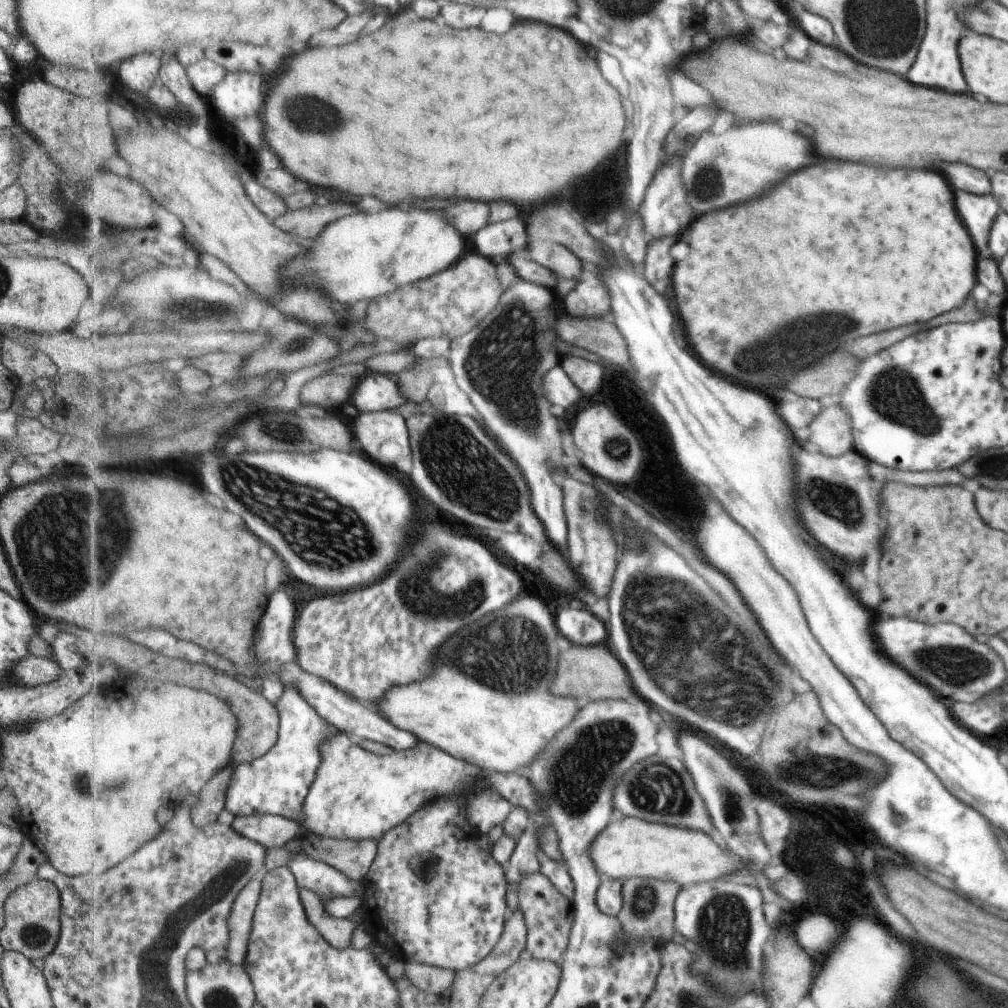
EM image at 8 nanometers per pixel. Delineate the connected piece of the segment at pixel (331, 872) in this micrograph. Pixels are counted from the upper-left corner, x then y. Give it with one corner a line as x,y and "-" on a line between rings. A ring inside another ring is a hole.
293,840
288,844
292,851
296,852
289,868
296,875
301,889
309,889
318,894
325,901
341,898
341,896
365,895
364,881
354,881
336,868
328,864
316,861
300,852
300,843

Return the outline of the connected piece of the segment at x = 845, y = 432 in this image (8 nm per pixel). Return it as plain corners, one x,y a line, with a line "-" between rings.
835,399
823,402
817,416
808,424
809,435
805,444
814,446
829,457
851,450
851,418

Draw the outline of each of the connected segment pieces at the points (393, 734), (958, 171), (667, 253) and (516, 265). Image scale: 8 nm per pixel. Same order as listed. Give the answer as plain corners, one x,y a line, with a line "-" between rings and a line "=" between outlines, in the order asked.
289,661
280,670
280,681
285,687
294,687
317,712
339,731
345,731
355,740
369,739
389,745
396,751
407,750
418,745
419,740
413,733
400,729
389,719
370,706
365,706
351,698
346,692
339,690
334,684
308,673
298,661
=
947,163
941,170
955,190
992,196
992,188
984,171
965,163
=
665,237
663,239
651,239
648,244
646,259
643,264
643,275
655,286
661,280
672,279
676,262
671,256
671,246
678,242
679,238
=
523,251
515,252
506,258
515,270
517,278
528,280
538,285
554,289
559,284
560,278
549,267
535,262

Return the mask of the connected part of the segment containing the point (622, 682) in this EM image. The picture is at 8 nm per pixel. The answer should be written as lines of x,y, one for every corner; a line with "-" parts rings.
573,645
561,653
561,662
556,678
550,686
556,695
575,697
582,702
603,699
629,698
637,694
631,686
631,678
626,666
613,658
613,652
605,646

